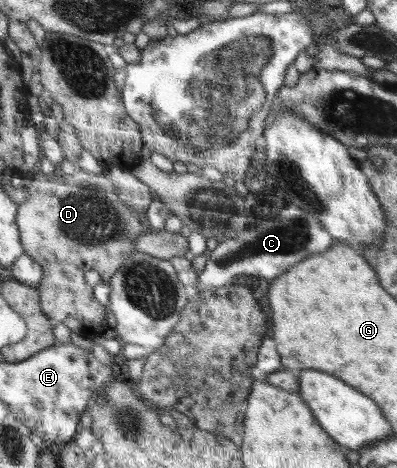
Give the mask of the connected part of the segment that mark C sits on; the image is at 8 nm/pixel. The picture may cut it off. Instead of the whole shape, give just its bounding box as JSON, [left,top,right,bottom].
[192,205,333,292]

